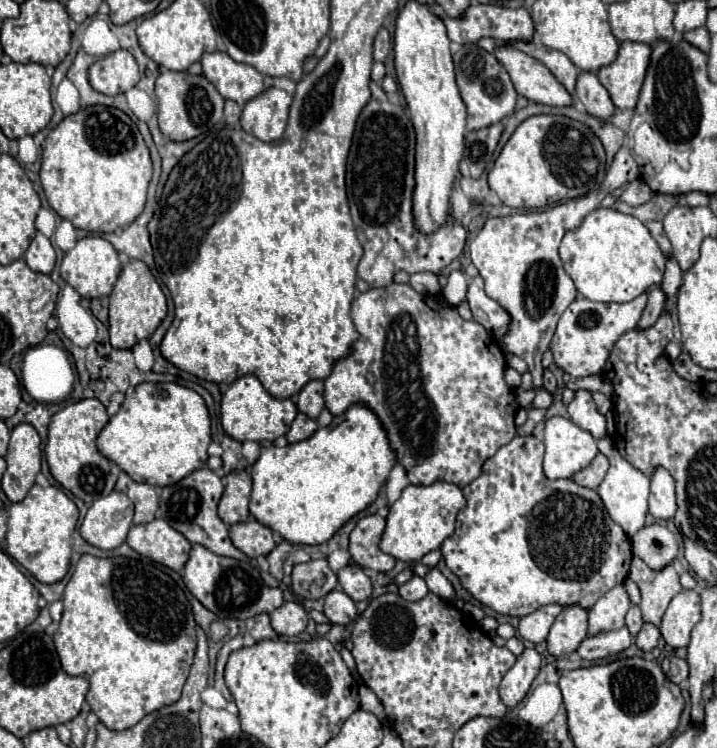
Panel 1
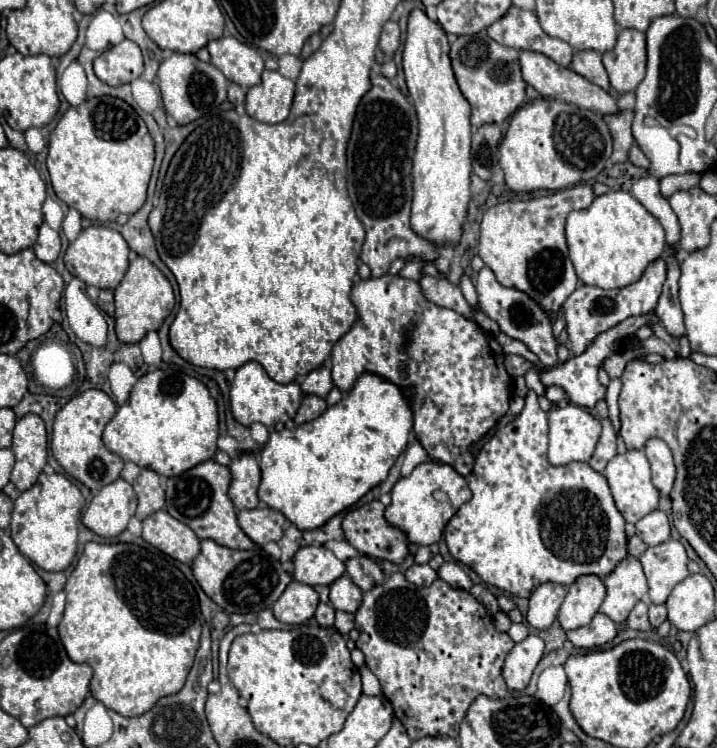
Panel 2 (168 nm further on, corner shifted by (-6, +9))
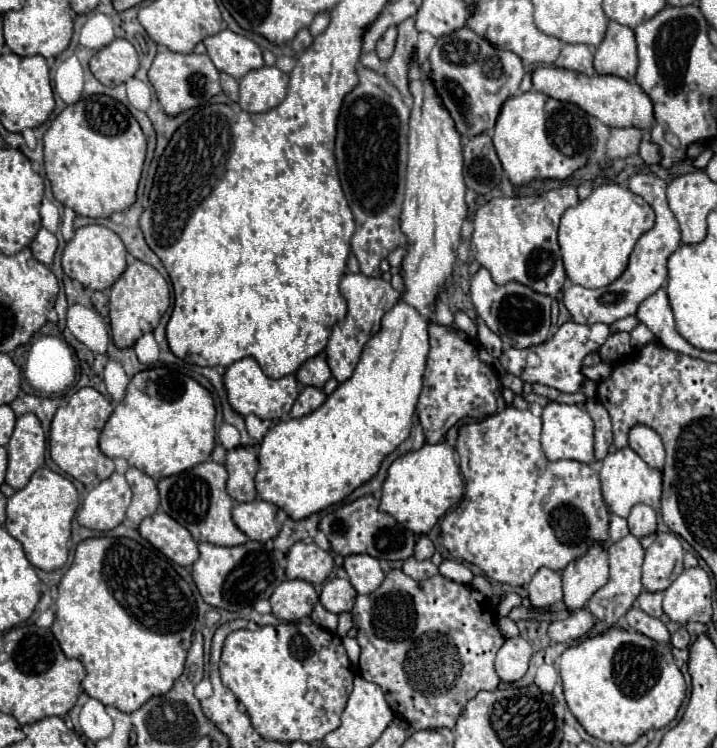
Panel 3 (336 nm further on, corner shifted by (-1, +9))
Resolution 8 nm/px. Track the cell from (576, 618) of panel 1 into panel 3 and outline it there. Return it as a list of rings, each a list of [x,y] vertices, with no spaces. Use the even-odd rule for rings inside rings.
[[[593,546],[581,558],[571,562],[563,572],[563,604],[569,612],[585,608],[587,600],[607,584],[607,550]]]

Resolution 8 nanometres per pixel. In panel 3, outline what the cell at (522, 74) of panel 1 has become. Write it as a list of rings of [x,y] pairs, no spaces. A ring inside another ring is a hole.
[[[535,66],[531,74],[533,74],[535,90],[547,96],[555,96],[555,100],[577,104],[587,114],[591,114],[593,118],[599,118],[603,124],[611,128],[637,126],[641,130],[649,130],[653,124],[651,100],[635,82],[627,82],[617,76],[585,76],[585,74],[577,74],[573,70],[563,70],[555,66]]]

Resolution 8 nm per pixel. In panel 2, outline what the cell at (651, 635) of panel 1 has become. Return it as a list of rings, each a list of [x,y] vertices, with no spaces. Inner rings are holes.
[[[650,604],[650,624],[658,628],[666,620],[666,604]]]

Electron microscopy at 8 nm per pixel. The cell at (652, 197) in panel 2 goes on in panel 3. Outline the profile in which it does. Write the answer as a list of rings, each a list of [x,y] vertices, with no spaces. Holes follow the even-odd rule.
[[[635,174],[629,180],[629,190],[641,198],[647,200],[647,204],[655,210],[655,226],[645,232],[637,244],[635,250],[631,252],[629,258],[629,266],[627,270],[609,286],[605,288],[597,288],[597,290],[589,290],[583,286],[573,284],[569,290],[563,292],[563,302],[565,308],[571,314],[571,320],[577,324],[595,324],[595,322],[603,322],[603,324],[613,324],[625,316],[633,316],[639,308],[639,304],[655,294],[667,280],[667,260],[669,256],[681,246],[681,230],[679,230],[679,222],[675,218],[675,214],[671,212],[671,208],[667,206],[667,198],[665,198],[665,188],[667,182],[649,176],[649,174]]]

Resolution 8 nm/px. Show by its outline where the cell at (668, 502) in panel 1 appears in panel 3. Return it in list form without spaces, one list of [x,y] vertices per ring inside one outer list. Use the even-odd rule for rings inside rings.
[[[635,426],[629,432],[629,446],[647,462],[651,468],[663,470],[665,464],[665,448],[655,430],[649,426]]]

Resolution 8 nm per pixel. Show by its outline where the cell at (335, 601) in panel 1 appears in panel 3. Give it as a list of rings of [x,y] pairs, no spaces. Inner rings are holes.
[[[333,578],[333,580],[327,580],[323,584],[321,604],[333,614],[351,612],[353,604],[355,604],[355,596],[357,596],[357,592],[355,592],[355,588],[351,586],[349,580]]]

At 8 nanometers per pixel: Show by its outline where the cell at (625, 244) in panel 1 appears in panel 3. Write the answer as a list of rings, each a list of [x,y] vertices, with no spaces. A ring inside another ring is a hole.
[[[603,184],[593,194],[561,216],[559,246],[567,278],[585,288],[603,288],[615,282],[627,268],[627,260],[643,232],[655,224],[653,208],[619,184]]]

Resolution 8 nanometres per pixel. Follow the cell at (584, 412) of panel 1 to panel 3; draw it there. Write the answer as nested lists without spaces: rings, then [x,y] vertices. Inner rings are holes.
[[[565,322],[555,334],[553,338],[549,338],[545,344],[539,344],[539,346],[531,346],[529,348],[509,348],[505,350],[501,356],[499,356],[499,364],[519,376],[523,382],[531,382],[531,384],[545,384],[545,386],[551,386],[551,388],[557,388],[559,392],[581,392],[585,394],[587,398],[595,398],[597,396],[597,382],[589,380],[585,374],[581,374],[581,368],[583,368],[583,358],[591,352],[597,352],[603,342],[609,338],[611,334],[611,326],[607,324],[589,324],[589,326],[583,326],[583,324],[575,324],[575,322]],[[530,351],[535,352],[539,358],[541,358],[541,364],[537,368],[531,368],[527,365],[527,356]]]

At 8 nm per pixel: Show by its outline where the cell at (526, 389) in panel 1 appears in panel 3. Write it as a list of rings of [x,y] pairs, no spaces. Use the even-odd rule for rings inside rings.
[[[505,408],[501,414],[493,414],[489,418],[485,418],[481,424],[469,424],[463,426],[459,430],[459,440],[457,440],[457,450],[461,456],[461,472],[465,478],[465,496],[459,502],[459,506],[451,512],[445,514],[445,518],[441,520],[441,540],[443,546],[449,550],[449,554],[453,558],[459,558],[463,562],[475,564],[481,568],[481,572],[495,582],[501,584],[509,584],[509,586],[527,586],[531,582],[531,576],[535,576],[535,572],[539,568],[551,568],[555,572],[561,572],[563,568],[567,568],[567,564],[571,560],[579,560],[587,554],[587,548],[591,546],[607,546],[609,540],[609,510],[603,502],[603,494],[601,494],[601,482],[597,472],[583,462],[577,460],[557,460],[557,462],[549,462],[543,454],[541,442],[539,442],[539,430],[541,430],[541,418],[535,416],[529,408],[527,410],[519,410],[519,408]]]

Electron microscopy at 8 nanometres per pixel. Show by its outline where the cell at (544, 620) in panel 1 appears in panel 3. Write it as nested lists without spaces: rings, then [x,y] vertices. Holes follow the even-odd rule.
[[[541,568],[527,584],[527,592],[529,592],[531,606],[537,610],[547,610],[553,604],[559,604],[563,598],[561,574],[549,568]]]

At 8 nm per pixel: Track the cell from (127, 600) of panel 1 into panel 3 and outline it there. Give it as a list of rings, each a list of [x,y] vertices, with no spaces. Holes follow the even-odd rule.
[[[89,538],[89,540],[83,540],[77,550],[75,550],[75,558],[73,558],[73,564],[69,566],[69,570],[65,572],[65,576],[61,578],[59,582],[59,596],[55,600],[55,624],[52,625],[51,631],[53,636],[57,638],[61,650],[65,652],[67,658],[77,658],[83,662],[85,670],[87,670],[87,676],[83,680],[83,688],[85,692],[103,702],[105,706],[115,706],[117,710],[121,712],[135,712],[137,708],[141,708],[149,698],[153,696],[161,696],[161,694],[167,694],[175,680],[183,674],[183,666],[185,666],[185,656],[187,656],[187,650],[191,646],[191,636],[193,636],[193,630],[195,630],[195,620],[197,620],[197,606],[195,606],[195,598],[193,598],[193,592],[191,588],[187,586],[187,582],[175,572],[175,568],[171,566],[171,560],[165,558],[159,550],[155,550],[153,546],[149,544],[139,544],[131,538]]]

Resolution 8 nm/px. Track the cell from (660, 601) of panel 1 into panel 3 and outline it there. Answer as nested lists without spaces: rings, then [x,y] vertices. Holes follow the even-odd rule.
[[[659,532],[645,552],[643,586],[647,592],[667,590],[675,576],[683,572],[683,546],[675,534]]]

